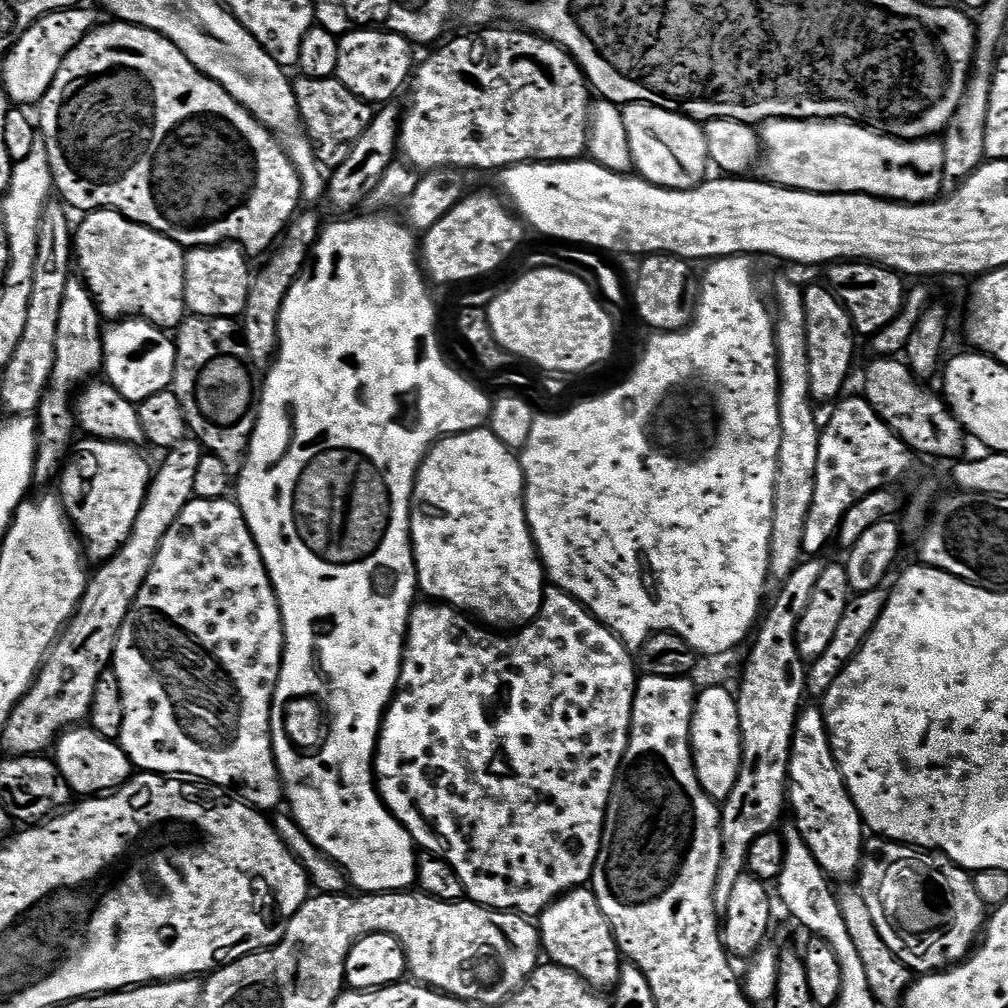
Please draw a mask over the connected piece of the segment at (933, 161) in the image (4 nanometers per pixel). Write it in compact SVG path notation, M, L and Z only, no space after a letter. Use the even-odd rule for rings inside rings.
M769 120L759 129L760 159L758 172L770 184L777 184L783 188L793 188L803 192L861 192L867 196L877 196L880 200L895 200L897 204L927 204L937 199L936 184L938 188L938 166L942 162L944 145L939 139L926 140L895 140L892 136L885 136L875 128L866 128L863 124L853 124L850 120Z

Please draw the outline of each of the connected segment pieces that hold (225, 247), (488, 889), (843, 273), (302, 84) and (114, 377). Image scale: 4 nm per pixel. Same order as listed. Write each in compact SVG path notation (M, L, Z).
M215 244L209 248L194 248L184 258L184 307L191 315L202 318L243 317L246 298L254 279L250 257L239 244Z
M555 586L549 587L545 591L544 601L536 619L527 628L513 631L511 634L497 634L495 631L481 626L475 619L469 618L459 608L452 608L448 604L420 602L413 607L408 619L408 639L404 641L404 661L400 667L400 681L396 687L396 695L392 697L392 701L388 704L388 710L384 713L384 721L380 724L380 740L376 744L376 787L380 789L380 797L383 798L384 805L392 811L392 817L411 834L417 845L424 852L433 852L435 856L440 856L446 862L450 862L450 866L454 866L454 874L458 874L458 878L462 878L462 886L467 899L487 908L497 908L499 912L517 912L520 916L536 918L539 917L541 912L545 912L559 896L572 891L574 888L585 887L589 883L591 870L598 858L600 842L595 831L593 833L588 832L588 820L595 818L596 804L607 806L610 802L610 794L614 790L616 775L620 769L622 758L626 754L628 732L632 729L632 707L636 697L638 668L633 657L631 660L628 656L631 656L629 649L624 647L624 643L606 625L595 620L573 596Z
M836 262L827 269L827 272L827 287L831 288L842 301L848 315L852 317L853 329L861 337L862 335L865 338L875 336L904 309L906 293L904 293L903 282L905 281L887 268L867 262Z
M300 76L293 83L292 89L298 102L300 123L310 138L318 162L328 170L342 166L342 162L350 158L354 142L358 142L358 138L362 138L370 126L374 115L373 105L346 90L342 81L335 78Z
M126 318L109 328L111 329L107 329L103 335L103 371L107 374L107 381L124 398L135 404L167 391L176 373L175 341L163 329L139 318Z

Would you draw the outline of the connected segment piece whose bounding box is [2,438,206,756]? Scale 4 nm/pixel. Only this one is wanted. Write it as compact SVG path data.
M195 438L178 442L178 446L163 453L164 461L160 468L158 464L148 482L148 493L142 502L142 510L138 510L138 518L134 518L130 538L116 556L103 561L97 567L100 569L91 573L88 589L84 591L72 621L48 651L32 689L20 699L18 706L14 706L2 729L5 753L13 756L47 753L47 748L49 751L63 733L87 721L88 711L94 702L94 686L98 686L98 678L109 671L122 622L126 622L132 603L138 598L138 590L142 590L146 574L150 574L154 566L158 546L162 546L162 538L166 538L178 514L182 514L195 497L194 478L205 453L204 445Z

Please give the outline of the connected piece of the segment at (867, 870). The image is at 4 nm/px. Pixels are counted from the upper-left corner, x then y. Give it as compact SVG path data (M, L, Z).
M883 838L865 839L864 853L860 859L858 887L863 900L866 902L866 906L870 909L870 915L874 917L874 926L878 926L878 934L882 934L882 942L886 942L886 946L890 946L890 950L894 950L894 954L898 954L900 961L906 967L912 969L913 973L927 974L929 972L938 972L967 960L985 931L986 909L982 898L978 898L978 890L974 890L972 876L965 869L960 868L952 860L948 859L947 856L940 855L939 852L921 850L906 844L893 844Z

